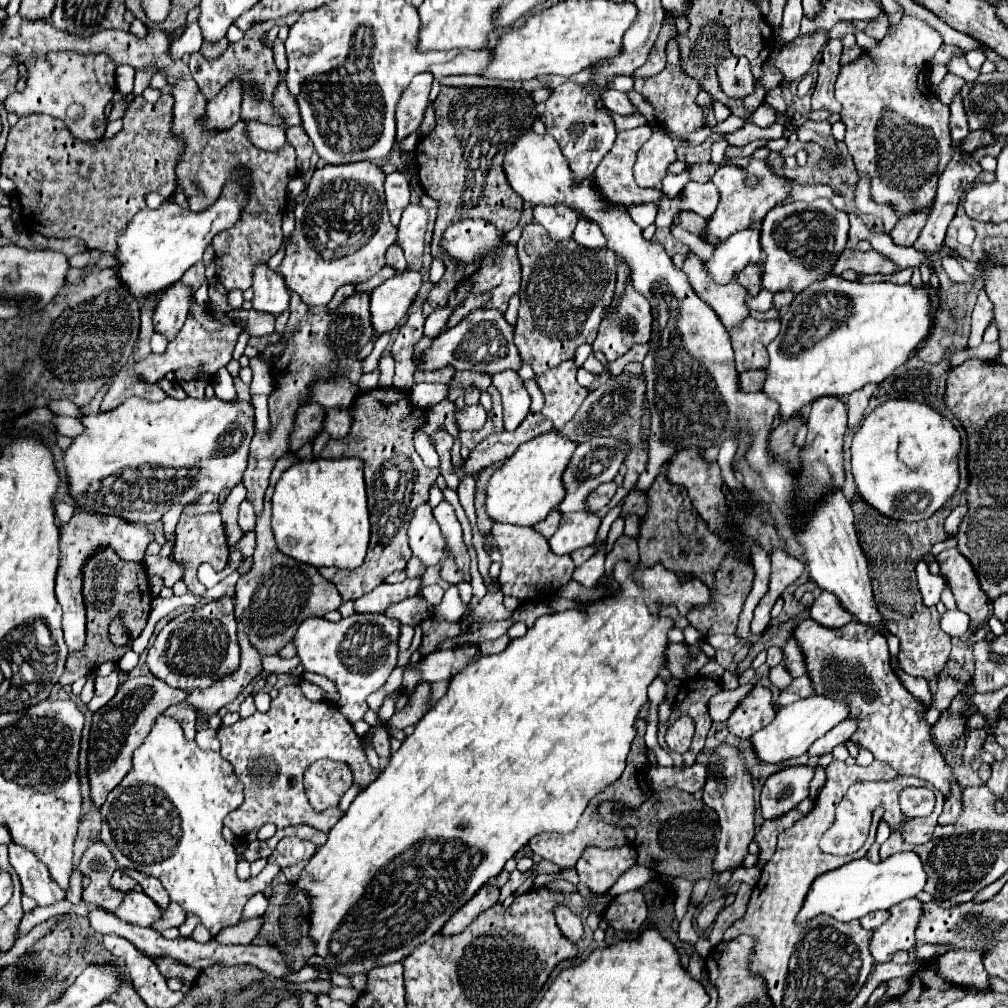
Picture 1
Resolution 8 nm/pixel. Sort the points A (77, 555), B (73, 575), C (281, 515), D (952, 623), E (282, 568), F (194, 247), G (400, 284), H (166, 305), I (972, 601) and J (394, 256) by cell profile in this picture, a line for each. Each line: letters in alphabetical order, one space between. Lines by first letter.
A B
C
D
E
F
G
H
I
J

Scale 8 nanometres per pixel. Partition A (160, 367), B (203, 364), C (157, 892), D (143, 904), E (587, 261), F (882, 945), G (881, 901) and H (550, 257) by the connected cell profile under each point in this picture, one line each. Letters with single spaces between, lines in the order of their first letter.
A B
C
D
E H
F
G

